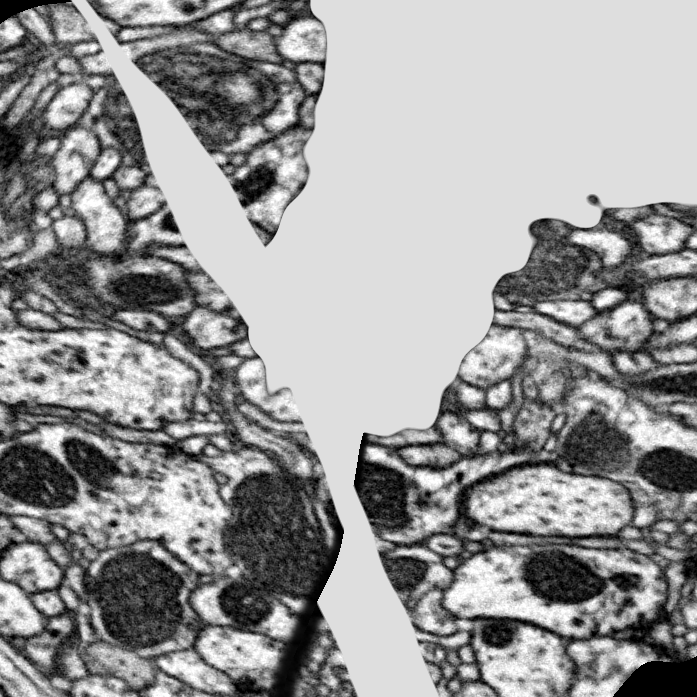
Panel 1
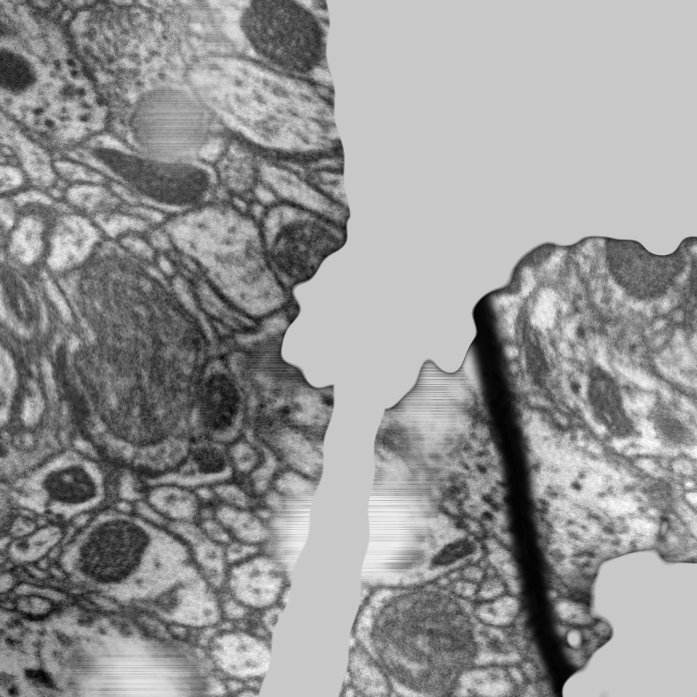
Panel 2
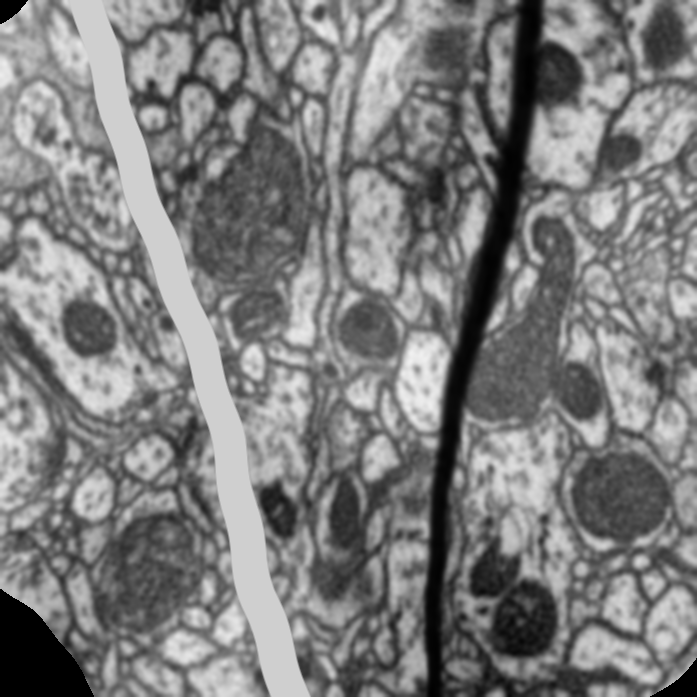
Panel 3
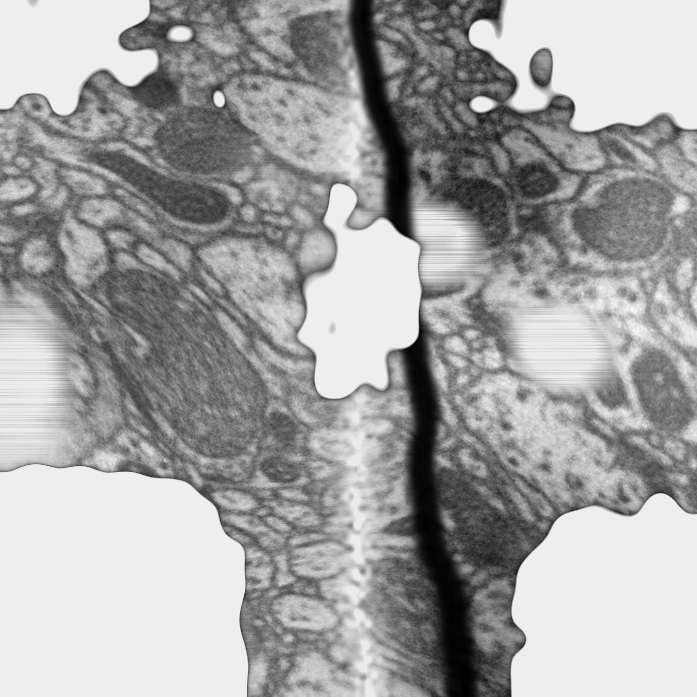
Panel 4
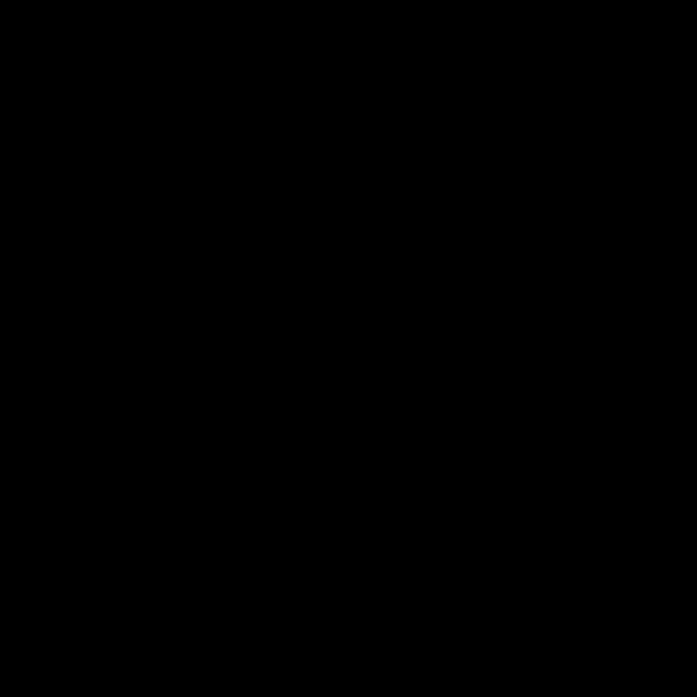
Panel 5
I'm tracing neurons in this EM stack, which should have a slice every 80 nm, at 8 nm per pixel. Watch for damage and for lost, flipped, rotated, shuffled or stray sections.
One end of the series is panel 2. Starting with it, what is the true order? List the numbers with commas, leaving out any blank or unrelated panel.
2, 4, 1, 3

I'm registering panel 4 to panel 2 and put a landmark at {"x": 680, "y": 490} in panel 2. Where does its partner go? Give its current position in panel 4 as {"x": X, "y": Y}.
{"x": 672, "y": 470}

